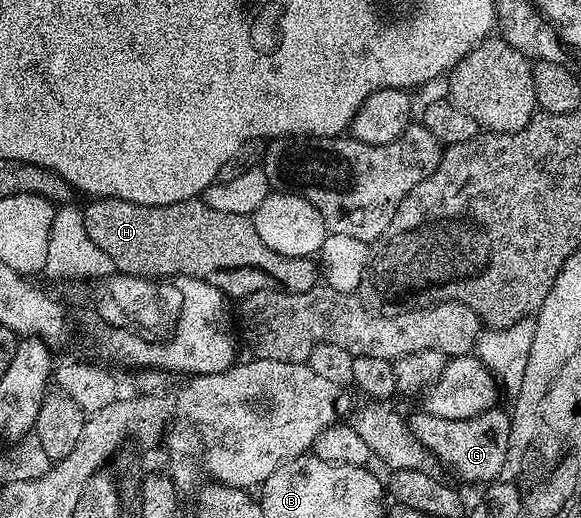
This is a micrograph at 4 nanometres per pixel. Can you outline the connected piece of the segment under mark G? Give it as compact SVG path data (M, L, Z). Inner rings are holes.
M495 406L493 408L489 408L486 412L476 414L472 418L460 418L459 420L453 420L452 418L436 418L432 414L425 412L425 410L418 410L418 413L416 413L414 417L412 415L409 417L408 423L415 439L417 439L419 443L423 444L425 448L428 449L428 451L432 455L434 455L434 459L439 465L443 464L444 467L451 468L451 470L454 471L455 474L458 475L462 480L483 480L483 482L489 482L497 477L499 470L504 466L504 458L506 457L506 451L508 450L508 434L510 433L510 412L506 410L504 410L504 412L501 412L500 409L501 407Z

